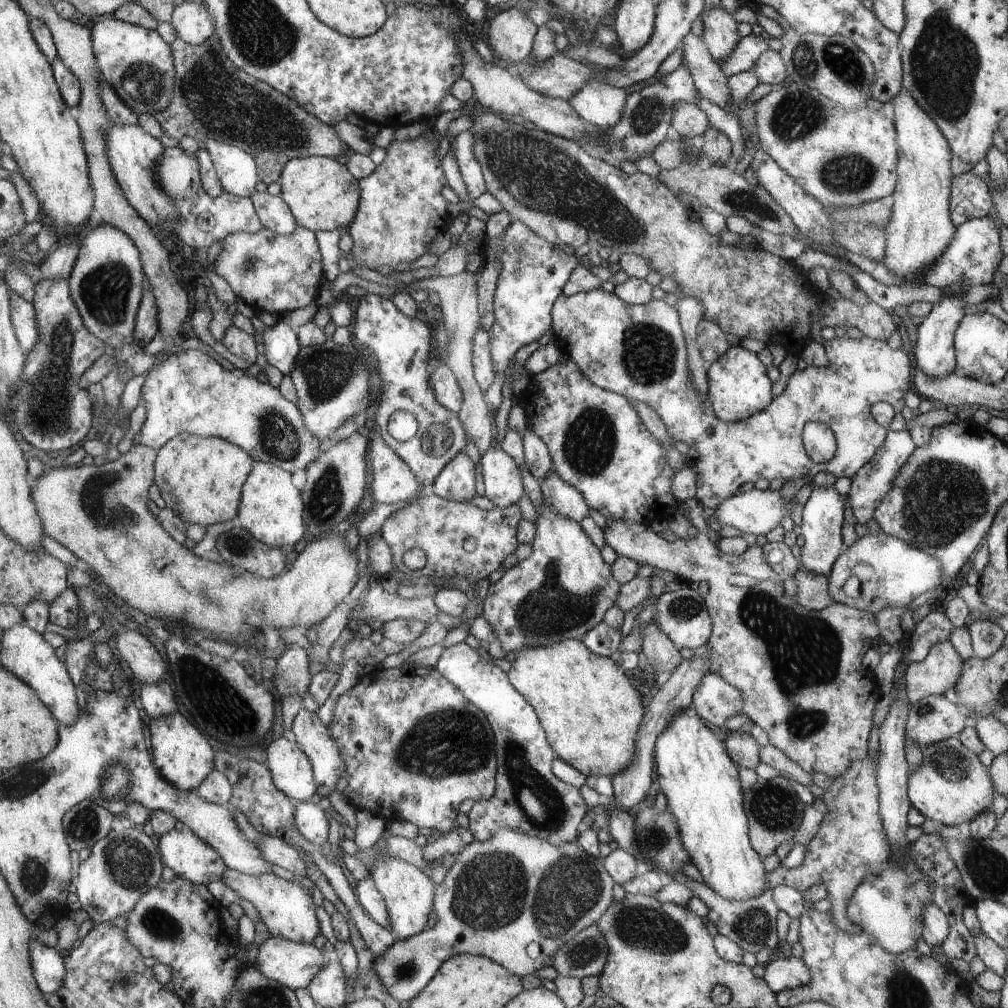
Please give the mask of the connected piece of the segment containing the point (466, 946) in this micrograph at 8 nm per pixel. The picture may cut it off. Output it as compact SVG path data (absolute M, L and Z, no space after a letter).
M502 828L488 841L474 841L463 847L454 857L454 864L448 869L445 881L438 886L436 922L430 930L404 941L398 940L386 952L384 959L375 960L375 970L381 982L397 1002L410 1003L417 998L430 985L442 964L455 955L468 954L492 959L518 977L544 970L552 966L553 959L563 945L594 925L613 904L612 876L608 876L598 858L587 854L572 842L554 845L522 830Z

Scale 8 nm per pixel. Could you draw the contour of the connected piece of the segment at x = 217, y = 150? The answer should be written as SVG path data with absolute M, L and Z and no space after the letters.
M204 141L204 148L213 159L214 170L225 193L250 197L255 192L259 175L254 158L243 149L215 142Z

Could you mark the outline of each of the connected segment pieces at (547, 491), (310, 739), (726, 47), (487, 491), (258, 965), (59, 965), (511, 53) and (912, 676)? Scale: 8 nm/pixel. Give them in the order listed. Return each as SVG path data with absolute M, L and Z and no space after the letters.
M552 469L549 475L538 480L538 482L542 487L544 499L560 515L578 523L588 516L590 508L585 502L585 496L576 487L572 487L568 482L565 482L555 469Z
M305 706L294 718L292 734L298 747L305 752L313 766L317 794L325 804L327 795L335 788L338 778L345 775L345 759L340 755L328 727L316 713L307 712Z
M721 5L702 12L699 20L704 23L703 42L710 55L721 64L733 52L740 36L737 32L736 17Z
M494 445L482 454L480 468L485 498L499 508L516 505L524 494L518 464L500 446Z
M271 937L264 940L259 948L256 962L252 964L252 967L260 971L265 978L273 979L283 986L288 986L291 990L307 988L321 970L326 967L324 954L318 948L314 948L312 943L293 942L281 937Z
M34 936L29 953L32 955L33 974L42 994L47 998L51 994L56 994L64 984L64 974L68 972L64 970L64 960L60 952L56 950L56 947L44 946Z
M510 8L506 12L500 12L490 21L490 32L488 32L490 46L494 48L494 57L498 56L498 59L508 64L526 59L532 53L537 31L538 27L528 18L522 8Z
M939 640L922 661L908 662L905 690L909 706L931 695L950 695L961 676L960 658L949 641Z

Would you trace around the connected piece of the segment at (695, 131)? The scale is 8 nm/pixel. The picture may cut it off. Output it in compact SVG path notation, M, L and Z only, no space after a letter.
M683 101L673 105L670 125L684 139L702 136L710 128L707 115L697 105Z

